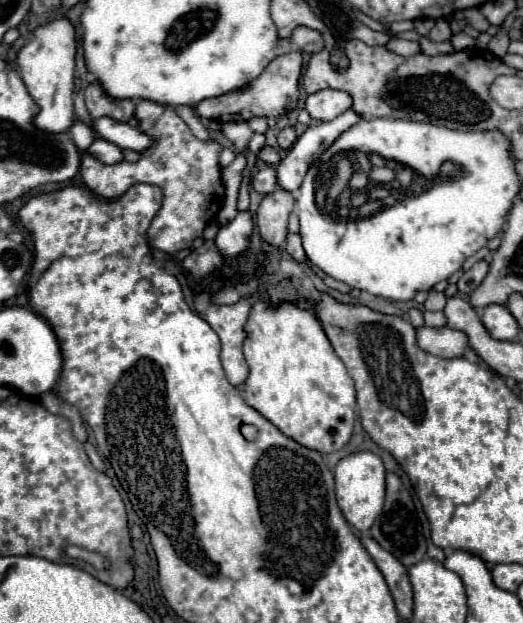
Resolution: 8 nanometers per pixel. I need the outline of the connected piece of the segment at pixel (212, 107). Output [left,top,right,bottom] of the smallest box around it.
[198,51,302,123]

